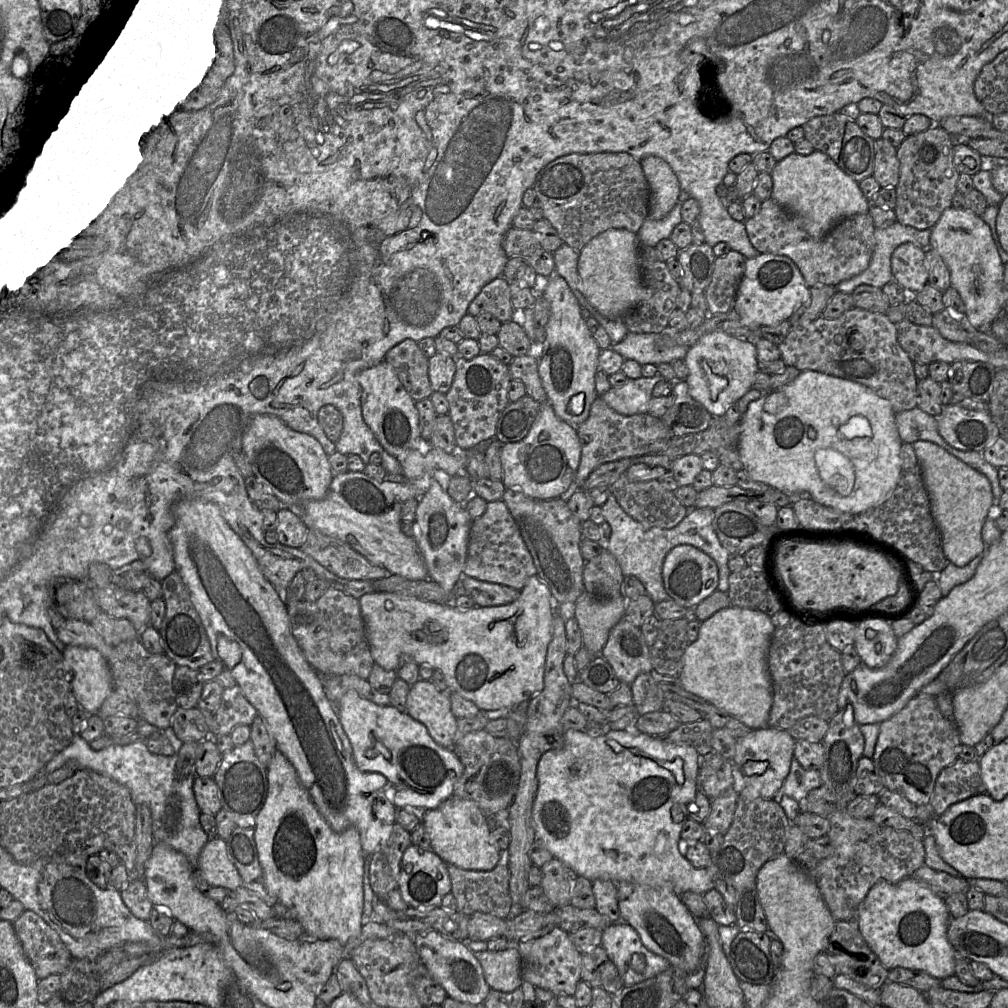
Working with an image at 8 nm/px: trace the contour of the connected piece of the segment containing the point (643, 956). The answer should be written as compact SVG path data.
M624 921L612 923L602 931L601 947L615 964L625 986L636 985L653 978L671 967L665 958L648 950L642 944L640 936L635 929Z

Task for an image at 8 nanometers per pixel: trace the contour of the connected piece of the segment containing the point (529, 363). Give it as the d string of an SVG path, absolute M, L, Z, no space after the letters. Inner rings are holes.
M523 355L514 357L509 365L512 379L520 380L526 386L526 395L539 403L548 401L546 391L543 388L539 376L539 360L535 355Z

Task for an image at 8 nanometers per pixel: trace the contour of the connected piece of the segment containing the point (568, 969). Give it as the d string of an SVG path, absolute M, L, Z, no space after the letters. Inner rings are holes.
M555 927L544 936L521 940L516 946L521 958L522 981L548 990L555 997L574 996L577 985L582 980L582 953L573 944L569 933Z

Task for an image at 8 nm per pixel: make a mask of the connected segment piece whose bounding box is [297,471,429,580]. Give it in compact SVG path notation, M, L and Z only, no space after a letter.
M348 471L334 475L323 499L309 501L297 513L309 529L317 530L339 541L350 545L357 552L365 556L370 562L385 567L391 575L400 575L413 580L429 579L427 566L412 536L406 535L401 528L402 505L411 498L420 501L421 491L412 481L392 482L374 479L364 472Z

